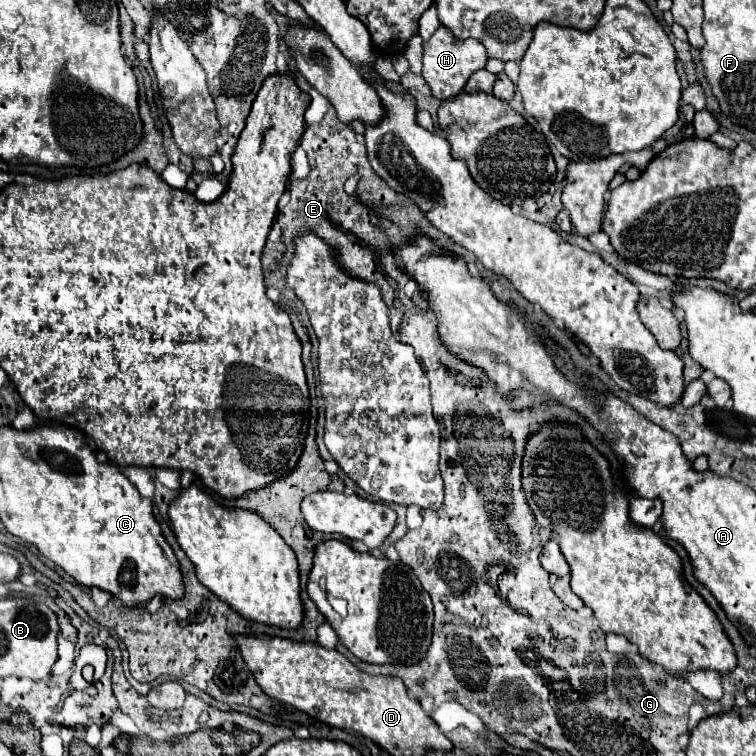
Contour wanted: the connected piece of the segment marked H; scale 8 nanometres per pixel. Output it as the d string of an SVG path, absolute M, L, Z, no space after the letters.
M440 26L432 36L430 40L424 42L424 58L422 58L422 76L424 80L428 82L430 90L432 90L432 96L438 98L438 100L448 100L448 98L454 98L462 92L464 84L468 82L468 78L484 68L488 62L488 56L486 56L486 48L480 40L474 40L474 38L468 38L468 40L458 40L450 30L446 30L444 26Z

